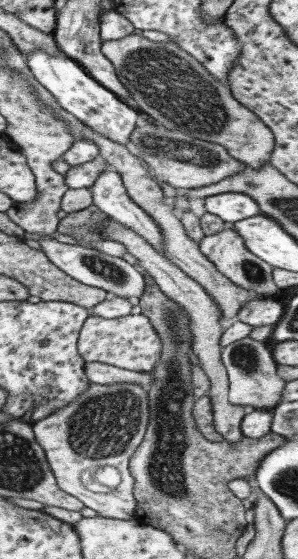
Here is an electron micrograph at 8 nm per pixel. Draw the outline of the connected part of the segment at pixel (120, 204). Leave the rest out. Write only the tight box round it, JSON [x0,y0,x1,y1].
[90,168,164,254]

